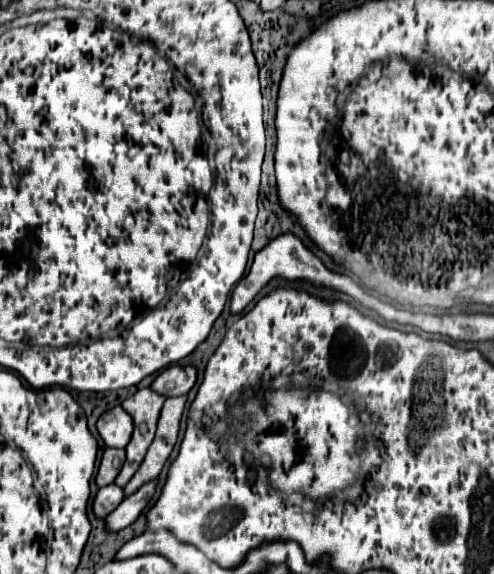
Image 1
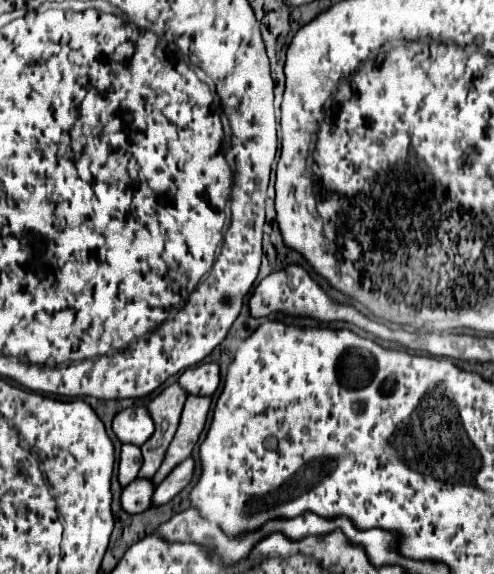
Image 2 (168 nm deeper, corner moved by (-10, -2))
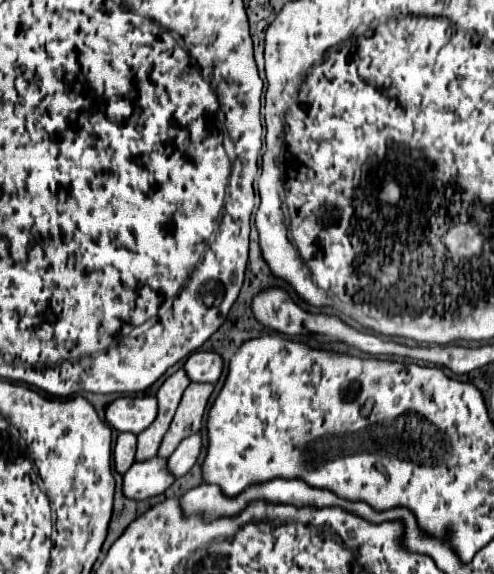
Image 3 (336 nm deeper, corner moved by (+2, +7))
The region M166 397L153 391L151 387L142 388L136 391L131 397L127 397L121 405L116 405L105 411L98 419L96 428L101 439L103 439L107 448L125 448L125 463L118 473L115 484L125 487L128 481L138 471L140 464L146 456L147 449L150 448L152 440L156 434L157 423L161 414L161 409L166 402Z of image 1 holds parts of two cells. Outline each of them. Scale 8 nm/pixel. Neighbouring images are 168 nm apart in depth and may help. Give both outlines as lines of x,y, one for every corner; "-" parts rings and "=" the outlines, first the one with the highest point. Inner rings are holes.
147,387
139,389
121,403
134,420
134,431
125,448
125,463
114,480
118,486
124,488
142,464
156,434
157,423
166,399
151,387
=
121,405
105,411
96,428
107,448
126,448
134,431
134,420

